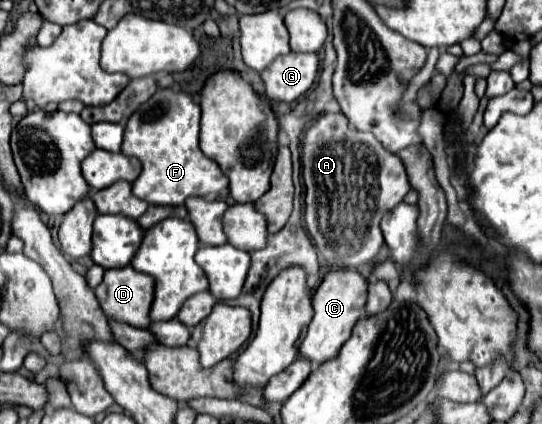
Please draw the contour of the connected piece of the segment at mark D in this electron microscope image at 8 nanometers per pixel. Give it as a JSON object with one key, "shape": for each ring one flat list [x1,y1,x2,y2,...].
{"shape":[[132,266,114,268,104,272,104,280,96,286,96,298,104,310,106,316,114,320,122,320,136,328,148,328,150,326,150,306,154,296,154,278,148,274,142,274,134,270]]}

